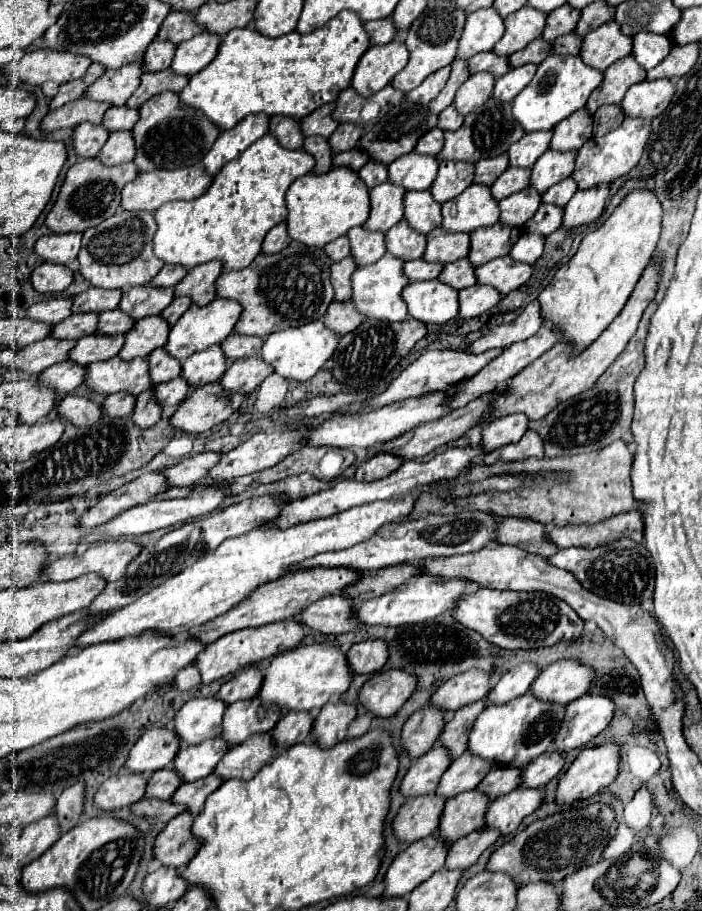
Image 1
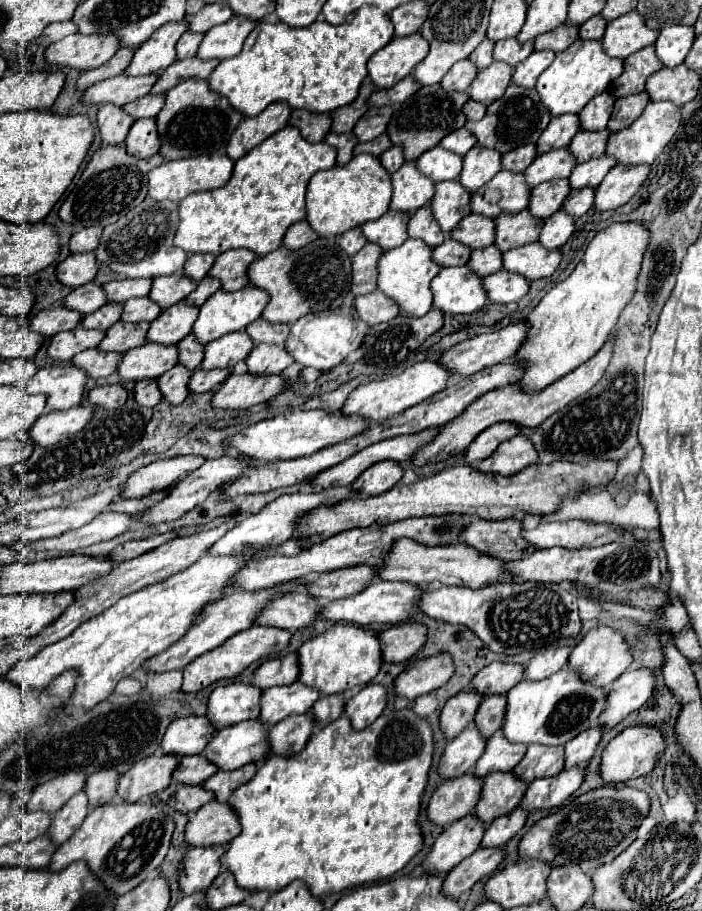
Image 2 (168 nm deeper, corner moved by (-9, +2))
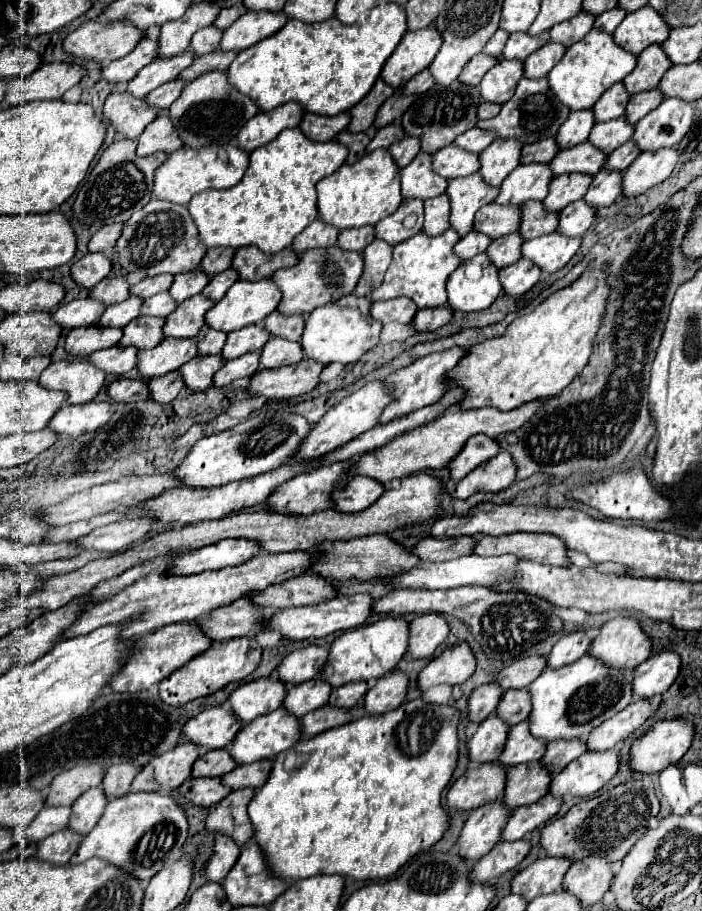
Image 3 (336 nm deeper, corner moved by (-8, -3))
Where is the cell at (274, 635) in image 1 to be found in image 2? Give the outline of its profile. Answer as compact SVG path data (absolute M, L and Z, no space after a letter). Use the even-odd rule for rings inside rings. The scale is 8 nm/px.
M250 626L248 630L228 638L224 644L220 644L218 648L210 650L208 654L202 654L198 656L196 660L192 660L182 672L184 672L184 682L180 686L182 692L200 692L202 688L218 682L218 680L224 680L224 678L234 678L238 676L244 668L248 668L252 662L264 658L264 656L270 656L270 654L276 654L280 650L284 650L288 646L288 640L290 640L290 632L286 630L280 630L280 628L268 628L268 626Z

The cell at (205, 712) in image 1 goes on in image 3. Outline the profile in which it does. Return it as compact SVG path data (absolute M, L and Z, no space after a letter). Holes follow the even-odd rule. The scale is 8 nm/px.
M257 679L239 685L227 699L227 707L235 713L235 717L247 725L259 715L267 715L281 707L285 699L285 685L279 679Z

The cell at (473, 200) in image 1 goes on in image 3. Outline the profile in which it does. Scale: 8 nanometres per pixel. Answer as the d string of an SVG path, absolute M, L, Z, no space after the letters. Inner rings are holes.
M529 163L513 169L501 183L497 205L523 205L525 201L543 201L547 197L549 181L553 179L549 165Z

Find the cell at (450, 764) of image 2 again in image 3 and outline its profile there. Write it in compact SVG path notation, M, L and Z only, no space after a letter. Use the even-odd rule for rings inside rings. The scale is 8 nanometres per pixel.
M495 715L487 717L467 741L467 757L473 763L491 763L497 761L503 745L507 741L509 727Z

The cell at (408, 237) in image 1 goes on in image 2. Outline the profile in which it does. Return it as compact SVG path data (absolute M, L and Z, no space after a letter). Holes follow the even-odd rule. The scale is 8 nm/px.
M424 204L420 210L416 210L410 216L410 224L408 224L408 236L410 238L420 238L430 246L440 246L444 242L444 234L438 226L438 222L432 216L432 208L430 204Z

